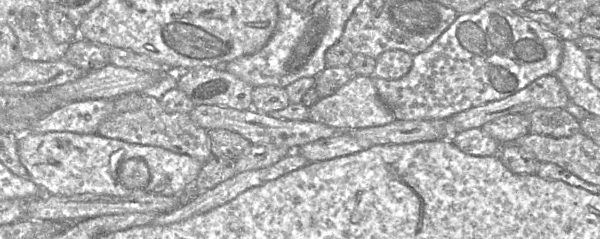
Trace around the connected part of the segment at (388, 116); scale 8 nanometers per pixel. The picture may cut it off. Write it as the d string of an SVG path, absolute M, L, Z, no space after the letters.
M356 75L348 83L336 89L332 95L320 98L309 107L309 120L341 131L385 125L395 119L392 110L379 97L373 77L362 75Z

